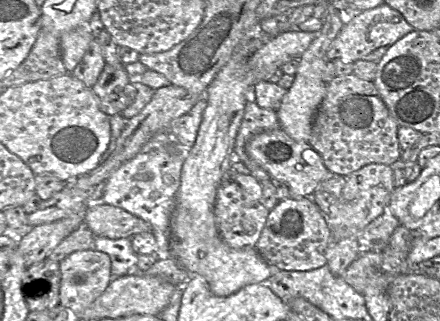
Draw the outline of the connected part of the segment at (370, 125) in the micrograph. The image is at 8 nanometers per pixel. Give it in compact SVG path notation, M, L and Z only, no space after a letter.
M354 74L336 76L327 84L325 96L313 119L309 144L319 153L328 171L341 176L348 176L372 163L394 168L399 164L402 152L397 137L398 127L373 81L363 80Z

